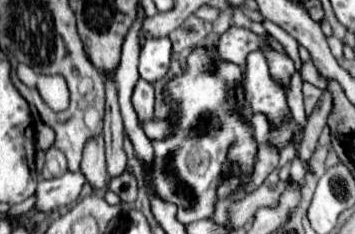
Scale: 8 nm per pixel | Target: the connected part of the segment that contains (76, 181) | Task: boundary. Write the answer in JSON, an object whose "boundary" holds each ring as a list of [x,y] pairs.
{"boundary":[[[67,171],[61,177],[39,181],[37,185],[37,209],[53,211],[71,205],[79,199],[83,185],[87,183],[81,171]]]}

